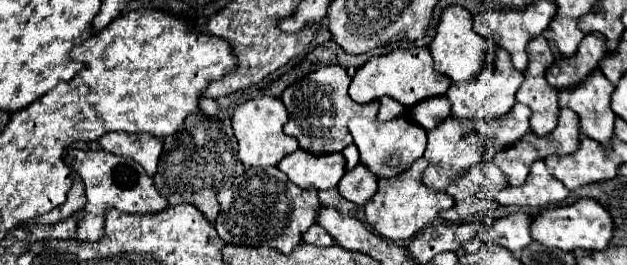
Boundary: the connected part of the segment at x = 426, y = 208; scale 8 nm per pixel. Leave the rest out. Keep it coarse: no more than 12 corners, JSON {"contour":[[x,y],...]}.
{"contour":[[426,158],[398,178],[378,180],[368,224],[388,240],[408,240],[440,210],[446,192],[422,184]]}

